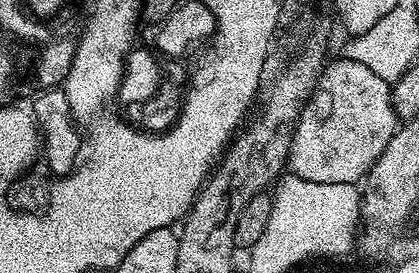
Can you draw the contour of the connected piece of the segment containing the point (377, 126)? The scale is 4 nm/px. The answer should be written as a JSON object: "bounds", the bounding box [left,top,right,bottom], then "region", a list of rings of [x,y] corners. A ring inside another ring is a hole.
{"bounds":[289,57,400,184],"region":[[[339,57],[335,63],[327,62],[294,124],[294,133],[290,136],[289,170],[299,179],[317,183],[357,184],[380,157],[380,153],[384,153],[388,141],[392,141],[394,132],[400,126],[400,120],[394,113],[394,102],[390,99],[391,90],[391,84],[376,77],[376,73],[372,73],[368,65],[360,65],[360,61]]]}

